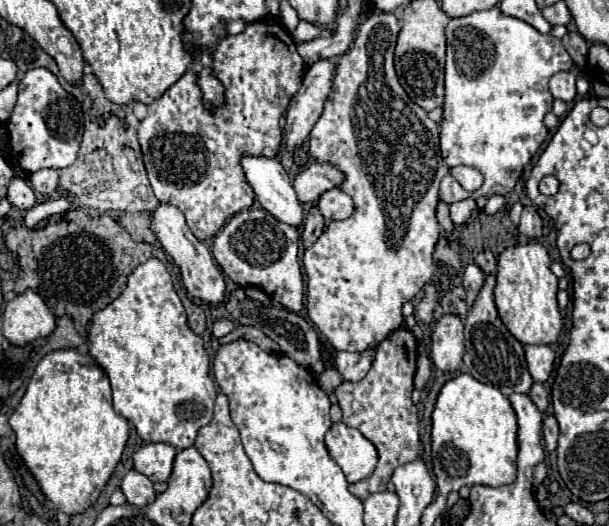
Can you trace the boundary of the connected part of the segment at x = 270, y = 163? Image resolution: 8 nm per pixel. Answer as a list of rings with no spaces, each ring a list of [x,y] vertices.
[[[243,157],[241,165],[261,207],[275,219],[301,229],[305,223],[305,211],[287,177],[287,171],[279,163],[279,157]]]

